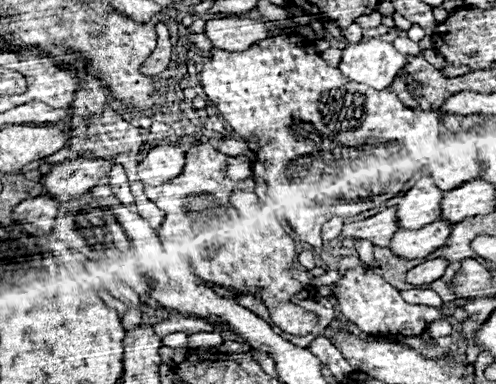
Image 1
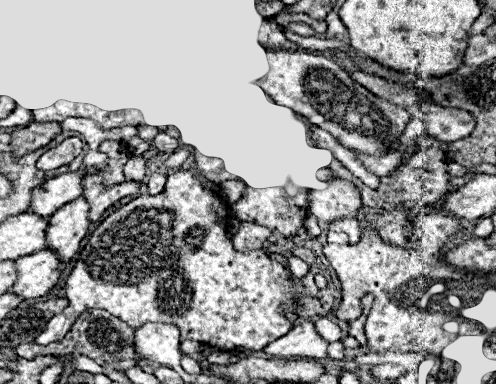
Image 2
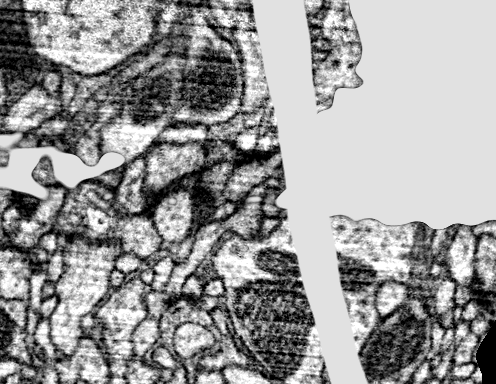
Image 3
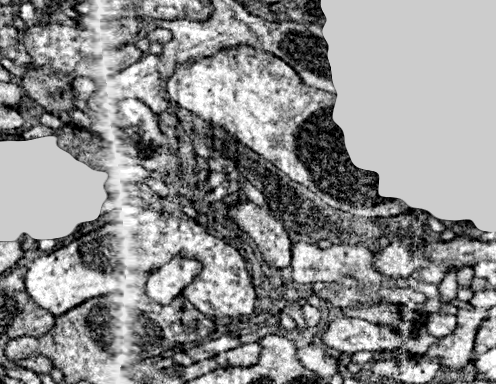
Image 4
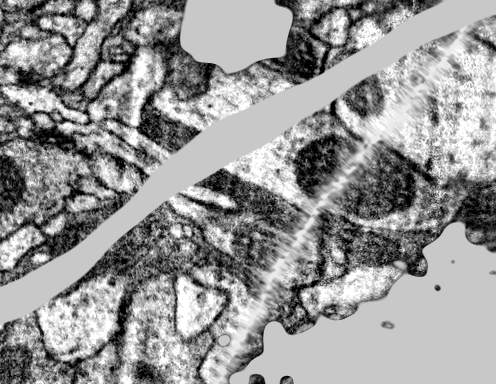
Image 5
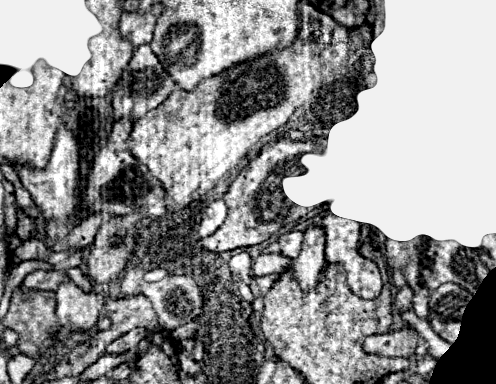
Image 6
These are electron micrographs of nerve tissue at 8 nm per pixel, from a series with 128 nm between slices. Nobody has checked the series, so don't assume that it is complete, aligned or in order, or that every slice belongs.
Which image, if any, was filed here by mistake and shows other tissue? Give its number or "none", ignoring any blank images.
none

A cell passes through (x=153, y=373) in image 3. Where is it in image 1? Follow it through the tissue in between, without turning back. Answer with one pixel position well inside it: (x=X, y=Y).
(x=472, y=279)

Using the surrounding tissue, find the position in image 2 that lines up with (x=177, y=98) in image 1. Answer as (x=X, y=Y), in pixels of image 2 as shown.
(x=332, y=272)

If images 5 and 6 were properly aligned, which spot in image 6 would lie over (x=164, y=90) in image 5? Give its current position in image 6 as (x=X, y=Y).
(x=138, y=216)

